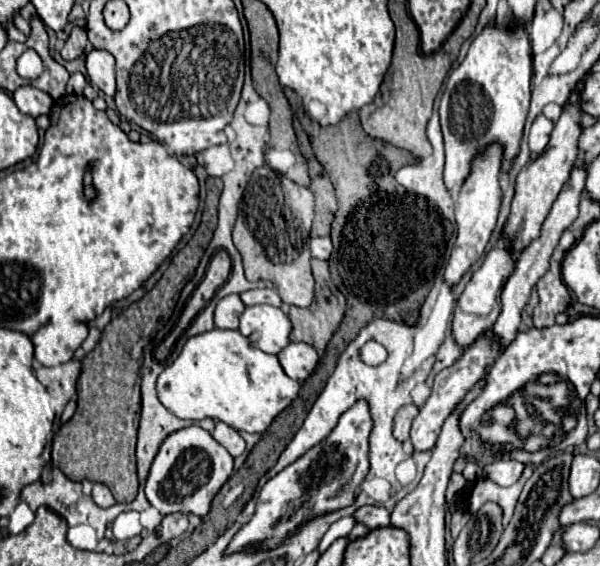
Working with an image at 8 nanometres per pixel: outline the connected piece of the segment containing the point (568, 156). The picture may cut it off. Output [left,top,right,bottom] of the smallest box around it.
[504,101,580,253]

